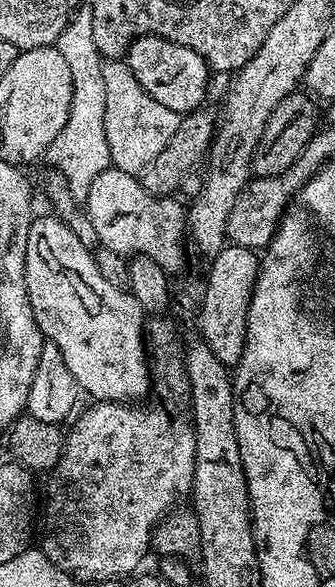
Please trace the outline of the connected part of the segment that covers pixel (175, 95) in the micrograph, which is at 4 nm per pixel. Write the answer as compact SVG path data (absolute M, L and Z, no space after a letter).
M139 36L128 47L126 62L130 70L134 70L134 78L138 78L138 86L150 94L162 106L181 114L197 111L200 104L208 96L210 69L208 64L194 50L186 46L178 46L161 36Z

